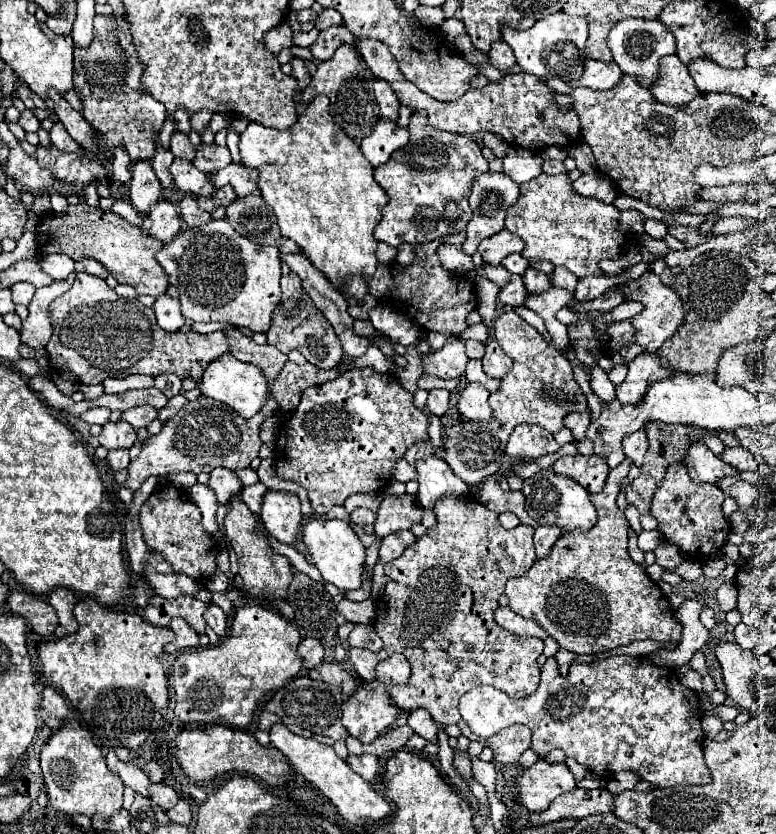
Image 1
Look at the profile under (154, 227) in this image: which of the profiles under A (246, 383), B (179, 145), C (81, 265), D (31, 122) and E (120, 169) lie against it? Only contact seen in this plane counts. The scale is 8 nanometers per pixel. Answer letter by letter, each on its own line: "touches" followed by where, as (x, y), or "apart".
A: apart
B: apart
C: apart
D: apart
E: apart

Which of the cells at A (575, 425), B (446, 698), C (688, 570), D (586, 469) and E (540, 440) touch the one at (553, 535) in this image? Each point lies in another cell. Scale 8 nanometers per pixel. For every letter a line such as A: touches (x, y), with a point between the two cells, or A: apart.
A: apart
B: touches (533, 544)
C: apart
D: apart
E: apart

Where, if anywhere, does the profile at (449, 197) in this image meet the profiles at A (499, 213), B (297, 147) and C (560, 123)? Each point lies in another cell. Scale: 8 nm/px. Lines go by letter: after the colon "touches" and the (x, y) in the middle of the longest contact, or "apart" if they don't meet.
A: touches (468, 198)
B: touches (382, 208)
C: touches (437, 127)

